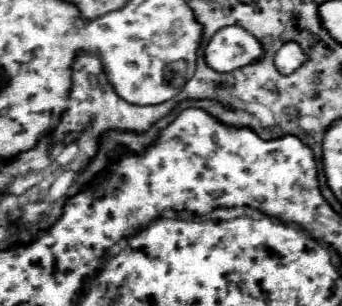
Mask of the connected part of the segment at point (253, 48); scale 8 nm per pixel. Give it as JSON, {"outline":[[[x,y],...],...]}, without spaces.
{"outline":[[[225,27],[215,33],[205,49],[207,65],[221,73],[231,73],[263,57],[258,39],[243,27]]]}

